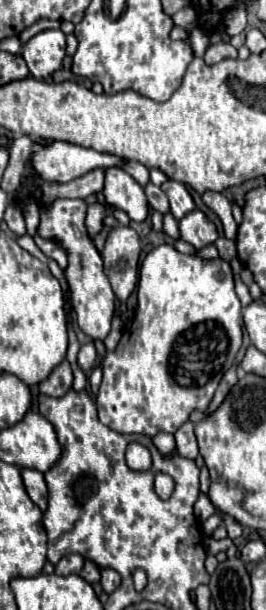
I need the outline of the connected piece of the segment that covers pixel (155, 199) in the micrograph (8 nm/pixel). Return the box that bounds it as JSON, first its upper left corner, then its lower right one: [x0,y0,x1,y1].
[144,183,168,213]

